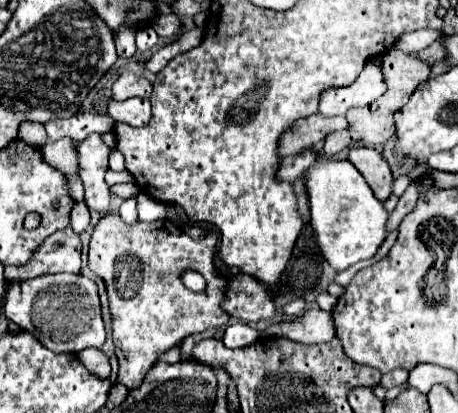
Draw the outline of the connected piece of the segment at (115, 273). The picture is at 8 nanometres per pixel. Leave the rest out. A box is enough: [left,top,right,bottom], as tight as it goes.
[88,211,230,389]

